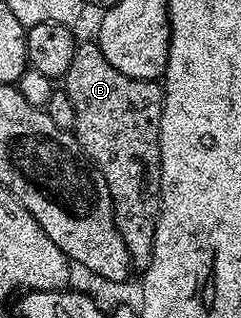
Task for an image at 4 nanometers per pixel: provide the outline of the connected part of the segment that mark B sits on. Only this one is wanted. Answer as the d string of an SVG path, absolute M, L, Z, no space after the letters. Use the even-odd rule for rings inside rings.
M89 41L89 43L81 42L79 46L77 46L76 52L74 53L74 61L70 61L70 69L63 77L62 89L67 93L70 97L70 102L74 105L74 121L76 122L74 134L76 140L80 143L84 154L87 155L92 164L102 173L102 177L110 189L114 225L118 229L122 241L126 243L126 249L130 253L130 261L132 262L133 268L135 268L137 272L143 273L150 265L150 257L154 253L156 218L160 215L160 122L162 121L162 109L164 108L163 86L161 86L159 82L150 79L135 79L134 77L126 77L126 73L118 73L118 69L114 69L114 65L110 65L110 61L106 61L106 57L102 57L102 49L99 43Z

